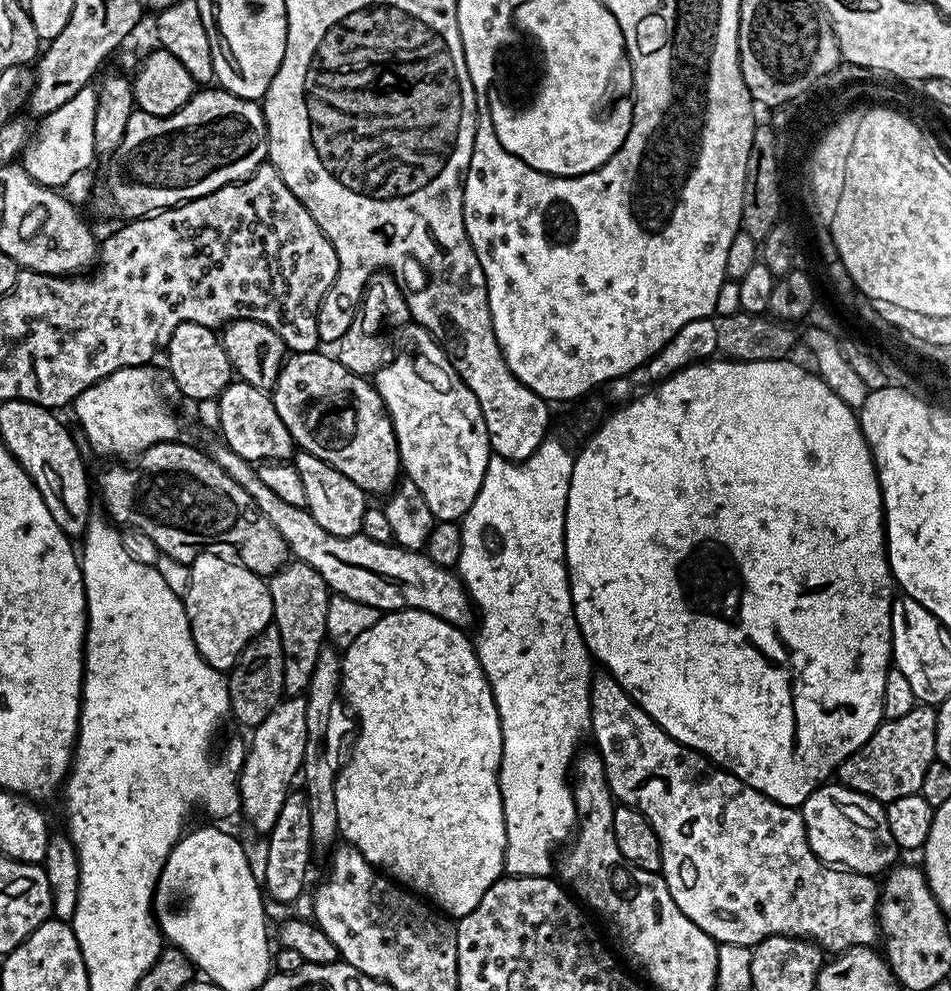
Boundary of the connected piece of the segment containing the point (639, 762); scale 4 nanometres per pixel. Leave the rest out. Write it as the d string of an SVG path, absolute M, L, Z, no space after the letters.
M596 674L592 678L592 727L590 736L596 739L594 744L595 751L600 753L606 778L608 779L608 789L612 791L613 797L620 804L630 806L638 810L654 826L658 834L658 842L662 846L662 875L678 910L698 926L710 938L715 940L717 945L722 944L743 944L745 946L755 946L771 936L798 936L801 940L811 940L812 943L820 945L821 949L828 954L839 954L848 948L862 948L872 946L878 940L878 905L880 903L880 888L875 879L863 876L860 872L849 872L841 870L839 867L823 864L817 856L810 850L810 842L806 838L806 826L804 825L804 813L800 808L787 808L746 786L734 774L730 774L719 764L713 764L708 757L700 752L695 752L692 748L687 748L680 744L646 710L642 710L637 704L629 698L626 690L607 674Z

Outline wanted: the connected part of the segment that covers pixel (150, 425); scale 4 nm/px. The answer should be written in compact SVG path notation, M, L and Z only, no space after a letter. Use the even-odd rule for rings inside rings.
M141 366L114 370L114 374L102 378L94 386L82 390L82 394L74 401L75 423L86 434L95 455L116 456L112 458L136 458L150 446L170 444L179 437L176 435L180 432L180 424L176 421L171 406L164 401L164 396L160 393L160 384L150 369L151 367Z

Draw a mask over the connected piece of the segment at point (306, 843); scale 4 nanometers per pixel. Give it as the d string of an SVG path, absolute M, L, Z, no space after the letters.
M289 791L282 810L278 813L278 820L272 829L266 833L266 870L262 877L262 888L269 901L277 900L280 904L292 904L304 892L304 883L308 880L308 863L312 860L314 849L312 847L312 835L310 834L310 806L303 791Z

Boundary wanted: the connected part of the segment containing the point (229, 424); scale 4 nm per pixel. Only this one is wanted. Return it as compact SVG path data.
M239 378L222 390L218 397L221 410L221 422L218 429L223 443L227 444L234 454L253 462L288 462L294 456L294 441L286 422L278 418L274 410L271 395L265 389L255 388Z

